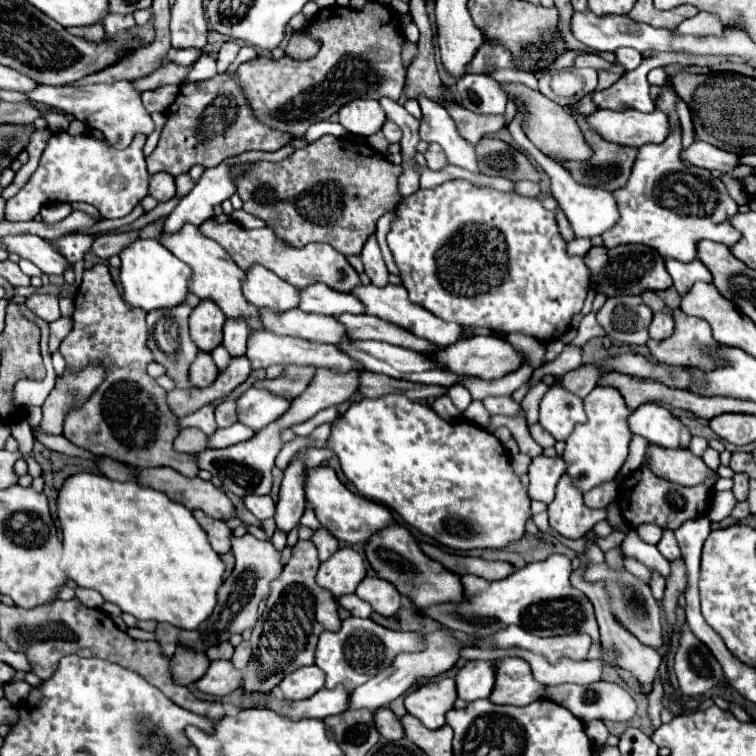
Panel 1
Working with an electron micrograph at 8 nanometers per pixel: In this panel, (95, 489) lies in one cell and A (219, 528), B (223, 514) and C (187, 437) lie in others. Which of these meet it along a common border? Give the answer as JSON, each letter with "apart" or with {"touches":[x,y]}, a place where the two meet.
{"A":{"touches":[206,535]},"B":{"touches":[165,495]},"C":"apart"}

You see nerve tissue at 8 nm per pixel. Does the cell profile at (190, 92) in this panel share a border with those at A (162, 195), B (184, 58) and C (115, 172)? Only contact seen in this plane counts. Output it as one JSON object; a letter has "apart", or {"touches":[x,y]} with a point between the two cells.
{"A":{"touches":[164,172]},"B":"apart","C":{"touches":[146,166]}}

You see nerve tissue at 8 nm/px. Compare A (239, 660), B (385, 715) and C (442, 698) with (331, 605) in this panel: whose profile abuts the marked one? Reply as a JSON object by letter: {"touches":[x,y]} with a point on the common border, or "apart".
{"A":{"touches":[250,657]},"B":"apart","C":"apart"}

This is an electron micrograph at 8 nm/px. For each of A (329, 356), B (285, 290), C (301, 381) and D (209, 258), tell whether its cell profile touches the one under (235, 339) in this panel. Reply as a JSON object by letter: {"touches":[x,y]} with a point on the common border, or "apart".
{"A":{"touches":[246,341]},"B":"apart","C":"apart","D":{"touches":[241,316]}}

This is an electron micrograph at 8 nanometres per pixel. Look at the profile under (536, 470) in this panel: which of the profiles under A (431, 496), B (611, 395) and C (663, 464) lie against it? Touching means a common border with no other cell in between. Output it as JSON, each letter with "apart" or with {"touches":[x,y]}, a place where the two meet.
{"A":{"touches":[528,494]},"B":{"touches":[565,463]},"C":"apart"}

